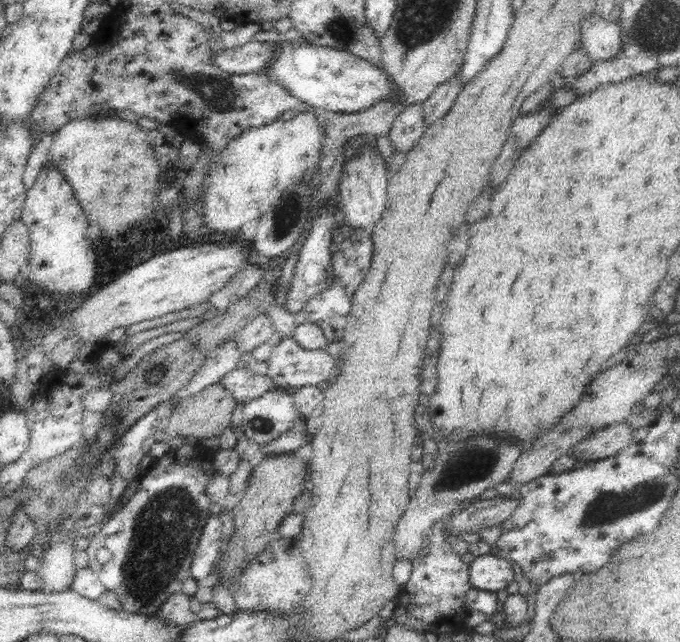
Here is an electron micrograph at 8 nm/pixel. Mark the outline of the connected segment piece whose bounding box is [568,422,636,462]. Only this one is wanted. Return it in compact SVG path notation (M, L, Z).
M625 422L606 426L590 433L568 453L587 462L606 458L625 448L635 430Z

